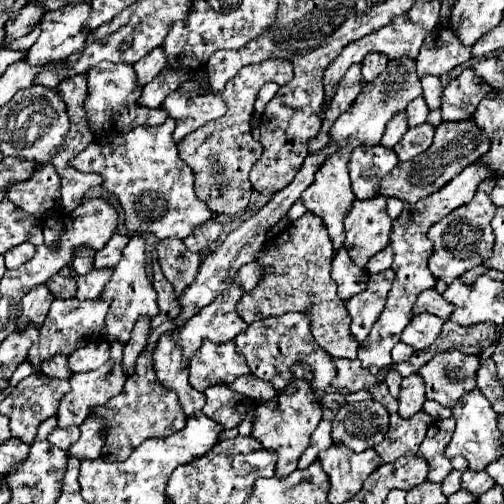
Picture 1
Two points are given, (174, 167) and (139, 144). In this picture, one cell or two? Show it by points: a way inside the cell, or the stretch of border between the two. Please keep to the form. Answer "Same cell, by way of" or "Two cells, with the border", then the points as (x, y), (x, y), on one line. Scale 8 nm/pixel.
Same cell, by way of (169, 162), (158, 156)

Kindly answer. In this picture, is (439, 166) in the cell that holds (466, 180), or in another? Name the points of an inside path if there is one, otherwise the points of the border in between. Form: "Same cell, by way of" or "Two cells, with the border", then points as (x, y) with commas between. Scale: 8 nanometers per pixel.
Two cells, with the border (419, 200), (435, 194), (435, 191), (439, 191), (443, 185), (454, 179), (455, 175), (459, 175), (465, 167), (478, 162)

